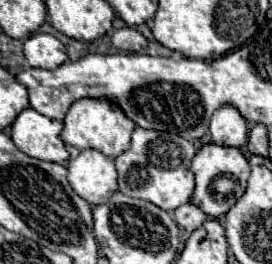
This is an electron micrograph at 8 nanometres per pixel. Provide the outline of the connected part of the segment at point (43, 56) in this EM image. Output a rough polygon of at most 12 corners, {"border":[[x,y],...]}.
{"border":[[47,33],[23,45],[31,67],[55,69],[67,61],[65,45]]}

